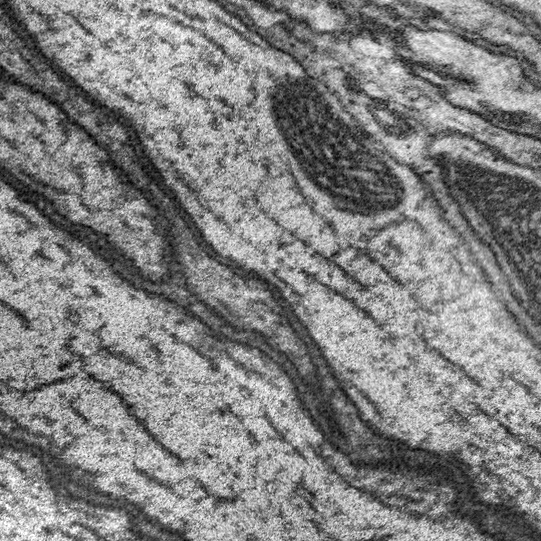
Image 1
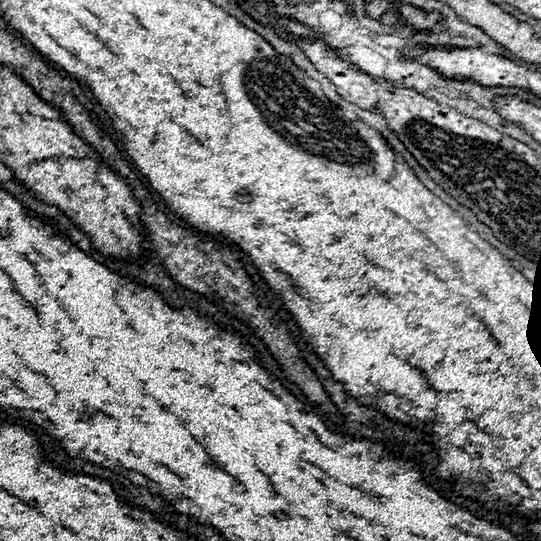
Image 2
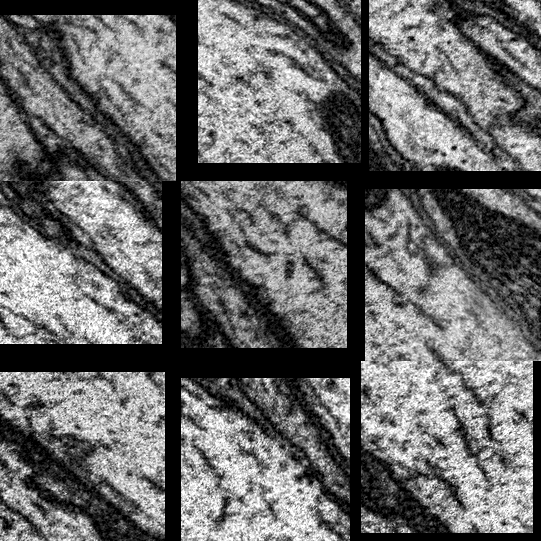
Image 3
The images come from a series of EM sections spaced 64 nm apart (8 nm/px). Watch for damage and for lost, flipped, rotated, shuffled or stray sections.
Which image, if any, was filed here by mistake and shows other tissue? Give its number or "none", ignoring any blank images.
none

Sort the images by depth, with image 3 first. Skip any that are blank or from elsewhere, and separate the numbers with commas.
3, 2, 1

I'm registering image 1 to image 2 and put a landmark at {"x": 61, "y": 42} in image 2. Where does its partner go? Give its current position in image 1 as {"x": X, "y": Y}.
{"x": 106, "y": 80}

